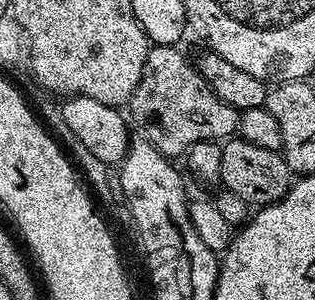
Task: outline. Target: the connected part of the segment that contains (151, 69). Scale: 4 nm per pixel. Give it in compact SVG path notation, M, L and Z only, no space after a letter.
M151 45L148 55L144 59L144 71L140 75L140 83L136 83L136 91L130 96L128 102L128 117L134 125L138 128L137 132L146 138L148 143L152 143L163 155L171 159L181 158L189 151L196 143L204 143L205 141L217 141L219 143L225 142L227 139L233 138L239 132L239 110L232 108L228 103L224 103L224 99L220 99L216 95L216 91L212 91L212 87L208 87L208 83L201 75L198 74L198 66L193 60L190 61L181 53L181 48L173 45Z

